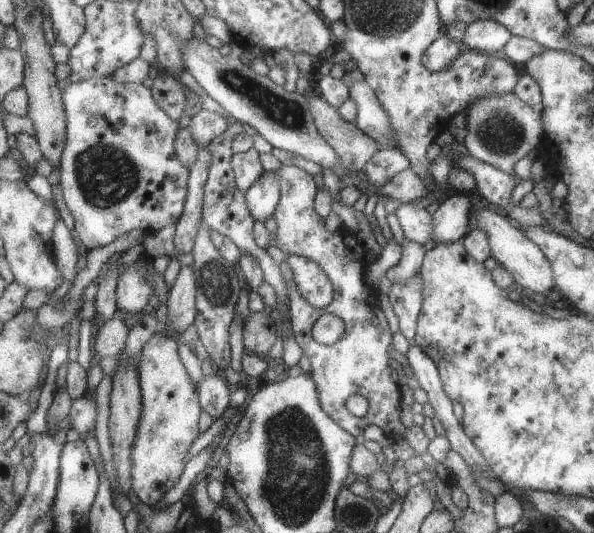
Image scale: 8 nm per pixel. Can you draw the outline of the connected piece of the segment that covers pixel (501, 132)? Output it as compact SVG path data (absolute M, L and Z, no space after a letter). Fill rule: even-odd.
M514 92L483 98L466 113L467 127L463 144L471 156L501 171L514 173L513 164L523 159L531 149L542 147L544 121L542 112L522 102Z

